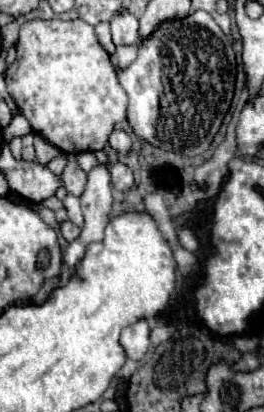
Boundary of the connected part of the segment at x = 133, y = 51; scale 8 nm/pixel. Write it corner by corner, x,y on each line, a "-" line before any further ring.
123,46
123,48
119,48
119,52
115,52
111,56
111,60
113,60
113,64
115,64
117,70
129,66
135,58
137,58
137,46

